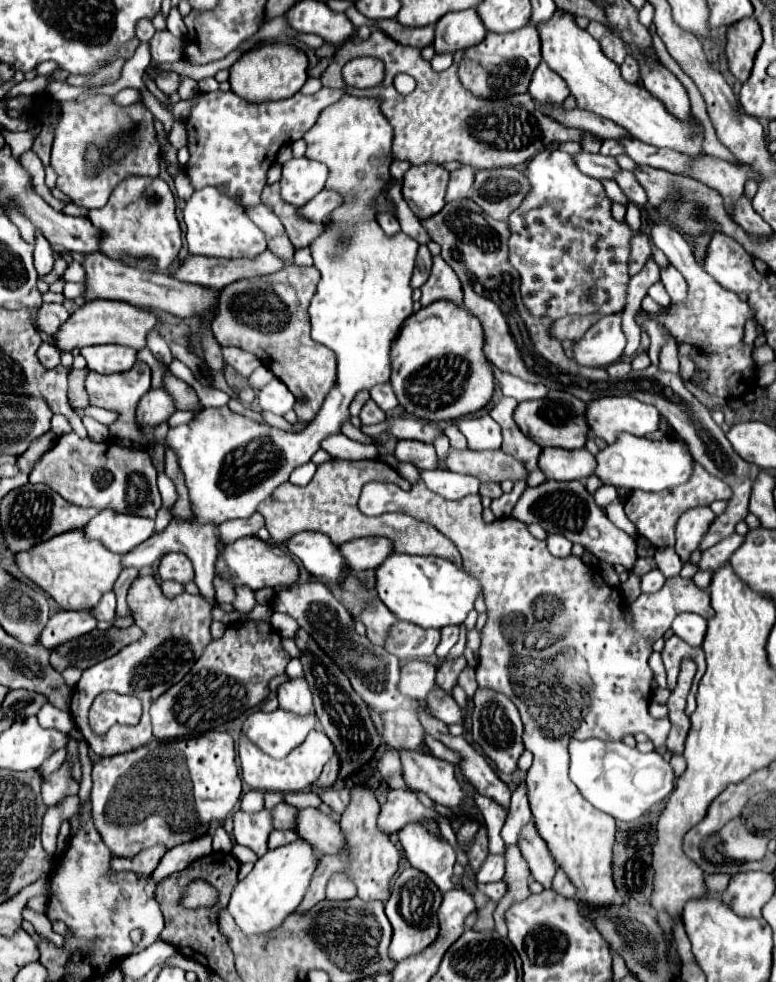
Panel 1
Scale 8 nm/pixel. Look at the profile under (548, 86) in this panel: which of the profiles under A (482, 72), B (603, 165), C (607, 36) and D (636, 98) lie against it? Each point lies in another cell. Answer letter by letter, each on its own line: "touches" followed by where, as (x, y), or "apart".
A: touches (531, 76)
B: apart
C: apart
D: touches (558, 75)

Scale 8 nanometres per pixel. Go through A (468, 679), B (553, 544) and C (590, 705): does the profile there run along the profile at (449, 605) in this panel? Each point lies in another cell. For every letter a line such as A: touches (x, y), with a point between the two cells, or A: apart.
A: apart
B: apart
C: touches (476, 577)

